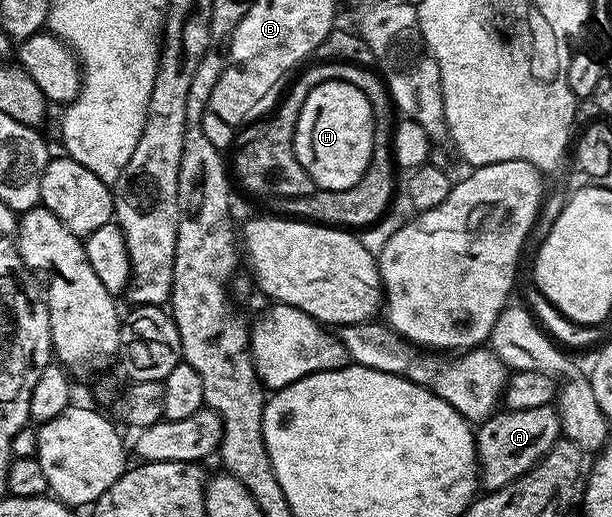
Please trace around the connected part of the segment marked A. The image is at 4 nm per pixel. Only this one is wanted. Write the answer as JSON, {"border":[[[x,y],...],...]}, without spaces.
{"border":[[[552,405],[530,407],[526,411],[504,409],[479,422],[475,435],[478,481],[488,491],[501,489],[530,471],[562,437],[559,415]]]}

